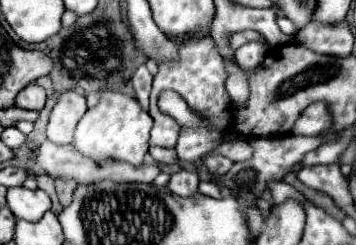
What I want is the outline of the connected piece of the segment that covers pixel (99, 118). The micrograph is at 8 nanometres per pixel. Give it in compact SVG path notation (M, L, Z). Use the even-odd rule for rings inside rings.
M107 89L101 93L99 105L89 109L83 115L83 119L77 123L71 145L75 147L75 151L93 159L99 165L113 159L113 161L131 163L133 167L141 167L149 147L151 127L153 127L153 119L149 117L149 113L141 109L141 105L133 97Z

